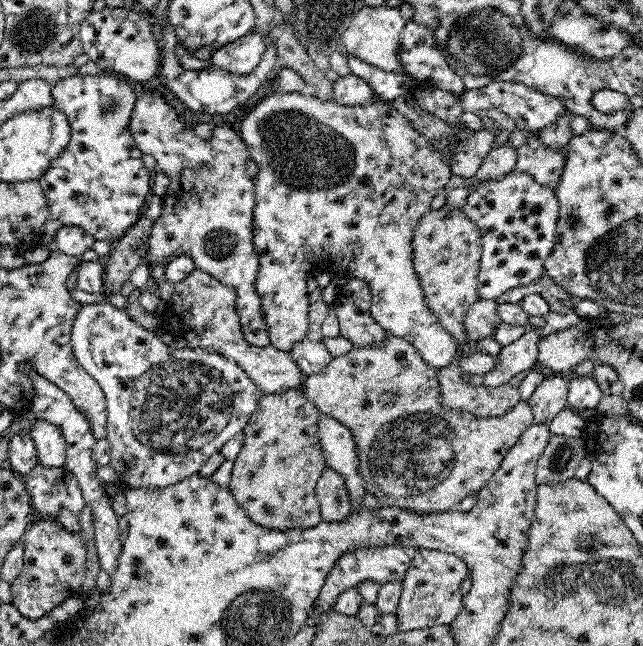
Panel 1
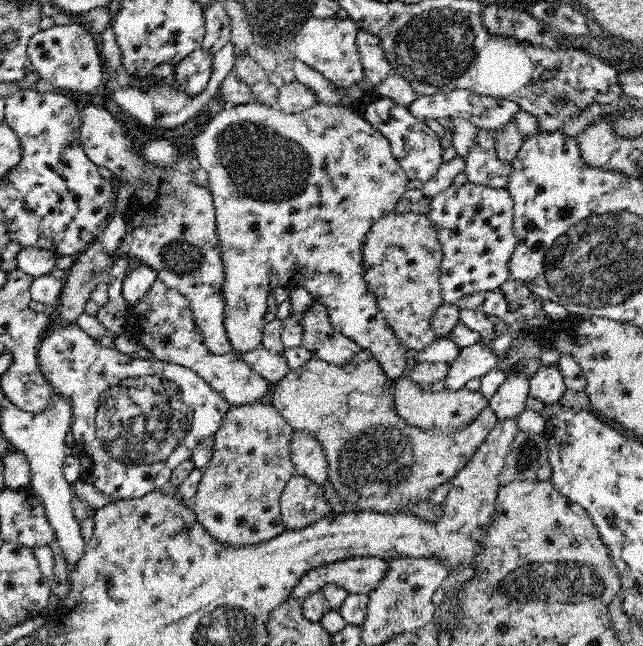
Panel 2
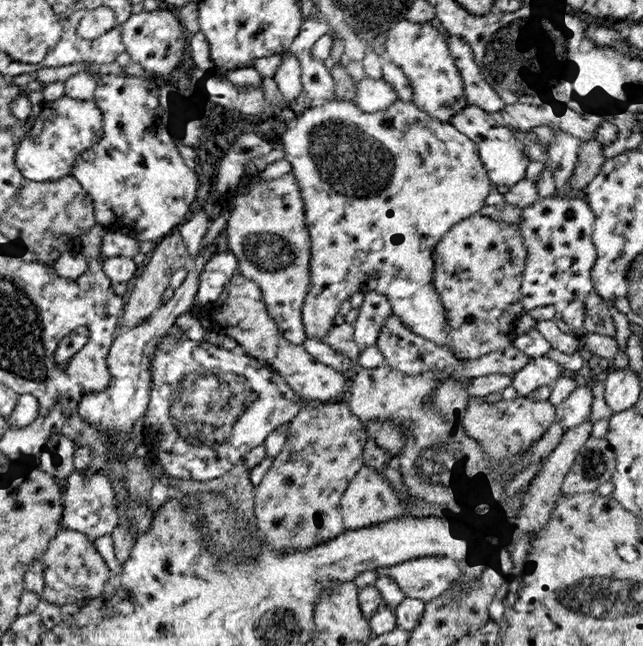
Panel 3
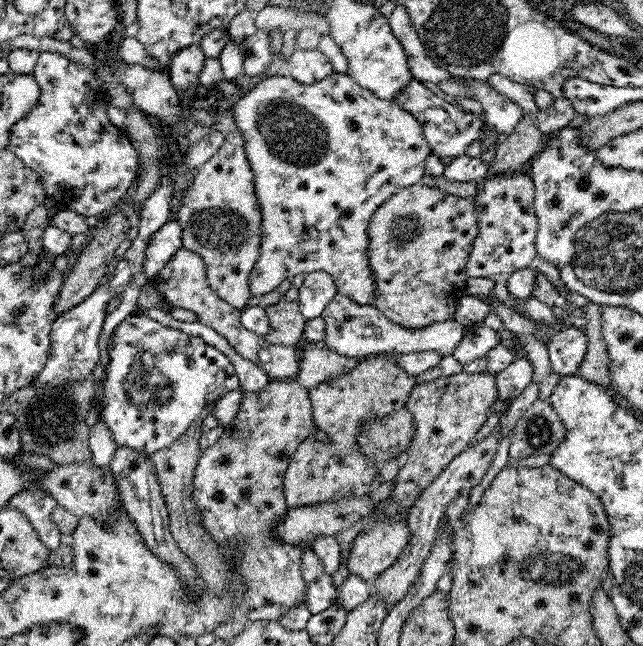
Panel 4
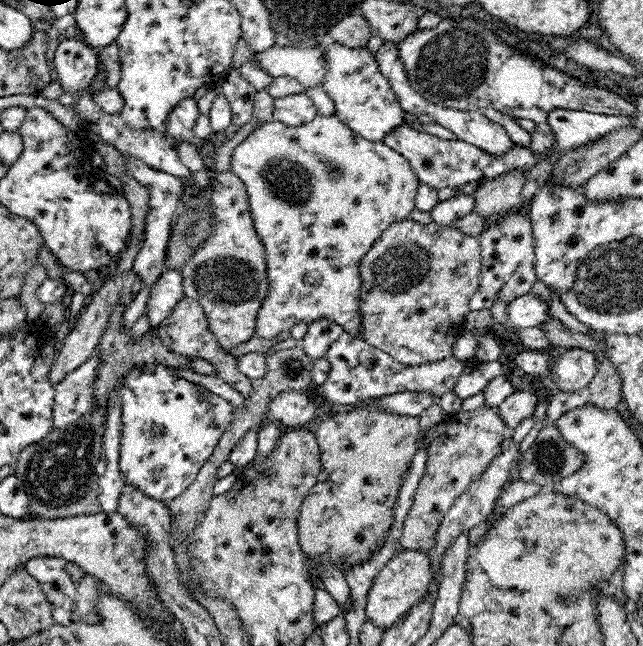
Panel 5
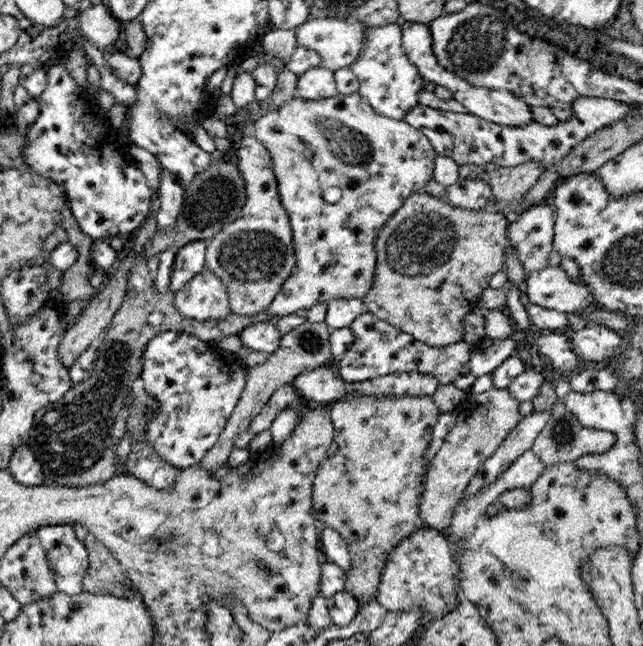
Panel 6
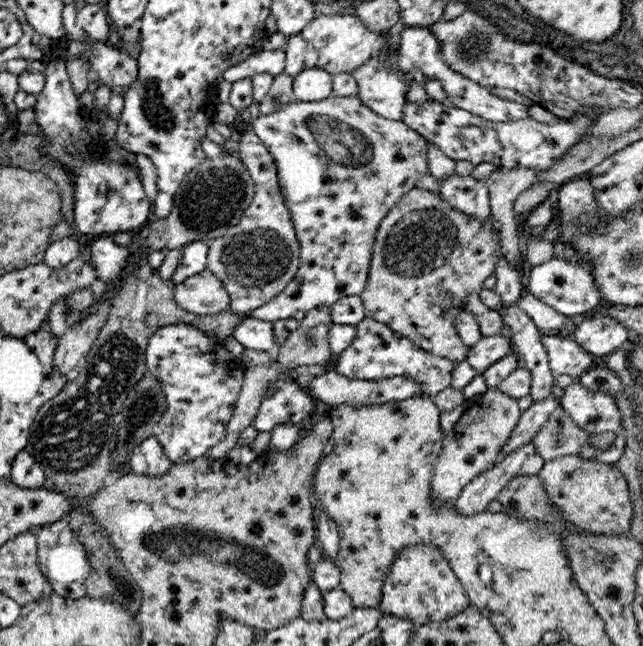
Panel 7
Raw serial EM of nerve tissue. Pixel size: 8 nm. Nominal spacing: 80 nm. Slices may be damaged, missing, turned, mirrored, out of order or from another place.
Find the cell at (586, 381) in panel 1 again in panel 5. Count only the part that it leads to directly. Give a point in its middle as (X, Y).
(573, 371)

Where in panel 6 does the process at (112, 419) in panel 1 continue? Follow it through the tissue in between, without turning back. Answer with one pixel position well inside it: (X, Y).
(196, 385)

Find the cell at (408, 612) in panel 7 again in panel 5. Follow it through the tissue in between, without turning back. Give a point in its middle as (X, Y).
(398, 587)

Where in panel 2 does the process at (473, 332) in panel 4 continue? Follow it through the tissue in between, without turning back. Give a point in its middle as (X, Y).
(472, 363)

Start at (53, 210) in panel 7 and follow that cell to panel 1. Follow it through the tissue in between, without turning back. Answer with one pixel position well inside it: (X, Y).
(16, 211)

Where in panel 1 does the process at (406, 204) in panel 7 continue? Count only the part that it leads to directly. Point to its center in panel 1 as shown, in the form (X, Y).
(446, 247)

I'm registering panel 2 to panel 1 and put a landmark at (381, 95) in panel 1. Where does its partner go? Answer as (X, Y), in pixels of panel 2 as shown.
(335, 103)

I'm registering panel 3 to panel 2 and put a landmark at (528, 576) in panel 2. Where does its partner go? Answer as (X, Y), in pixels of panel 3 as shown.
(587, 590)

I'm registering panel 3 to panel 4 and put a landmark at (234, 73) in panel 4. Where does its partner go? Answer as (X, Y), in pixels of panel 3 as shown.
(292, 99)

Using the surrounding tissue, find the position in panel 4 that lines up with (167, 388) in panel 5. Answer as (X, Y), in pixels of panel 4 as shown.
(162, 336)

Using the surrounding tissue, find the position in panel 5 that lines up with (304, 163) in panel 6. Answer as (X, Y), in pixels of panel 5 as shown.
(281, 189)

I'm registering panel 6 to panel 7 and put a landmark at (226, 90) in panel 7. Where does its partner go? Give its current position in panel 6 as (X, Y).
(226, 90)

